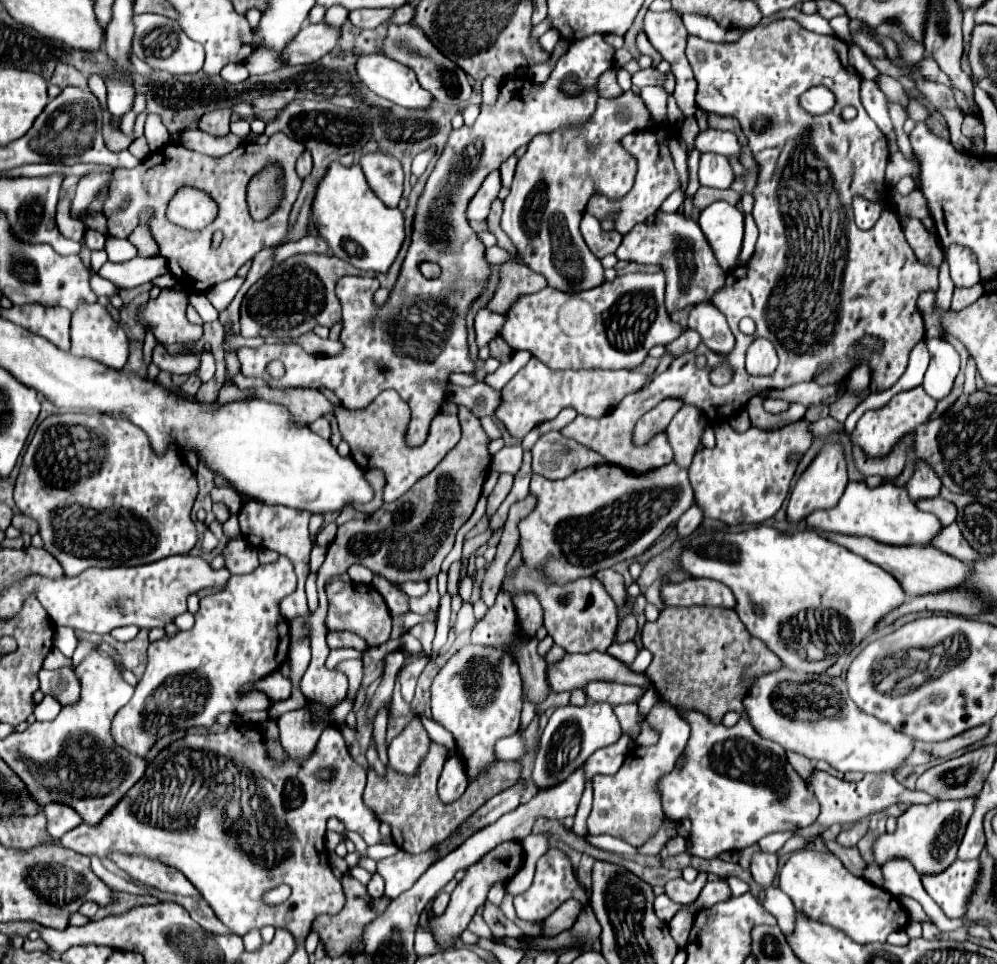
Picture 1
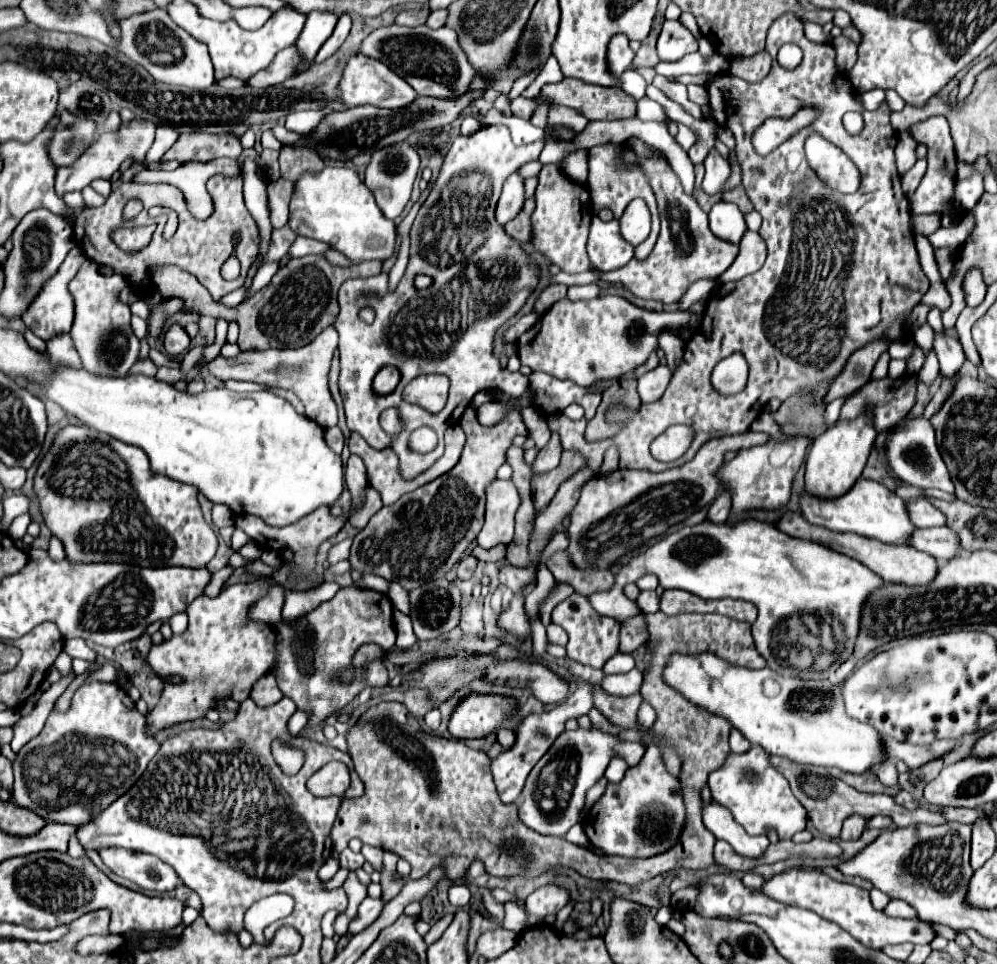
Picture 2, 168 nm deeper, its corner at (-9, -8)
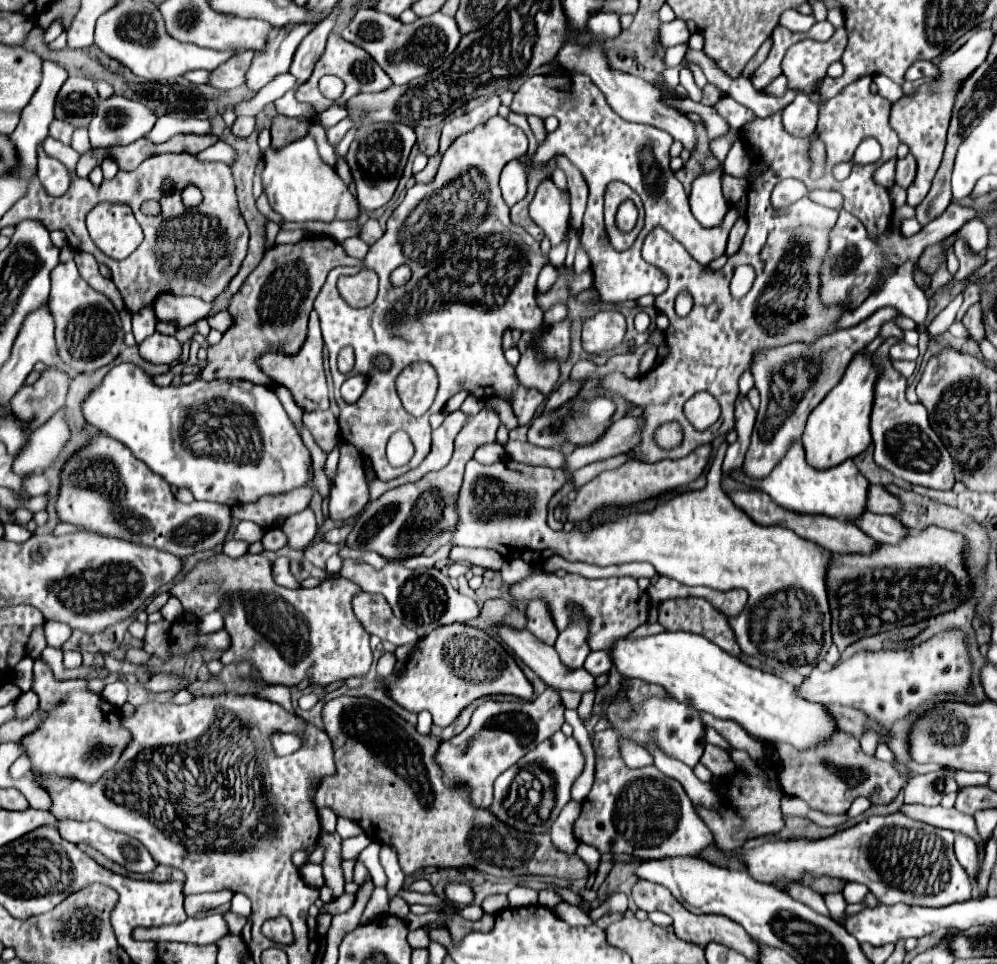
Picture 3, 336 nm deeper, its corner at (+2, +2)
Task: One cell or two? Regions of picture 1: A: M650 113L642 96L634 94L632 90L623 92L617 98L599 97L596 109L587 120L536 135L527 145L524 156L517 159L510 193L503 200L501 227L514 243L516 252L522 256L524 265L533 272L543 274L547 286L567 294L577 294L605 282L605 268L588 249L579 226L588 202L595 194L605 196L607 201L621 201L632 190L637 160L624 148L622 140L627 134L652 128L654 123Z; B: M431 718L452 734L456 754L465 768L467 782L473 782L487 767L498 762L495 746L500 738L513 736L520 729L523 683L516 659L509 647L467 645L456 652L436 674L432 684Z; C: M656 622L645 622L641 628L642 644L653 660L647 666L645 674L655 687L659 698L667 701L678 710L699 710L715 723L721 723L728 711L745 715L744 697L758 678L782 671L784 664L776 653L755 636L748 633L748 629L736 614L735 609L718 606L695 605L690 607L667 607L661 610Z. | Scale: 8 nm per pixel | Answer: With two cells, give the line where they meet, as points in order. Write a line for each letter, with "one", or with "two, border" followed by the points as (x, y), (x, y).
A: one
B: one
C: one

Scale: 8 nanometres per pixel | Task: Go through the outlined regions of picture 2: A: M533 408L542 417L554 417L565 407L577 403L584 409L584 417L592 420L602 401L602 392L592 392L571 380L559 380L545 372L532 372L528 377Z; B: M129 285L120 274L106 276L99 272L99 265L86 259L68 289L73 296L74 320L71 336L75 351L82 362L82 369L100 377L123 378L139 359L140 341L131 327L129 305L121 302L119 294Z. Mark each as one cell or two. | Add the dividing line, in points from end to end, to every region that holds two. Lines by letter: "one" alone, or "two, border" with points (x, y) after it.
A: one
B: one

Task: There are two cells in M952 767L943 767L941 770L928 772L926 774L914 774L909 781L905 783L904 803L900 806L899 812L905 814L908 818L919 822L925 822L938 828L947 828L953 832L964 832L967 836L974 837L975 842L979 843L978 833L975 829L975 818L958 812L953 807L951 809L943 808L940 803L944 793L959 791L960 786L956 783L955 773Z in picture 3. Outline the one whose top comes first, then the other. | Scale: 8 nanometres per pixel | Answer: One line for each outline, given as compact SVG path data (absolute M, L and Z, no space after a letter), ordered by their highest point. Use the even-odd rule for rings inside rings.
M943 767L936 772L914 774L903 787L904 803L922 804L923 806L940 805L944 793L961 789L954 779L954 772L952 767Z
M903 803L899 812L908 818L919 822L925 822L938 828L947 828L953 832L964 832L967 836L974 837L979 843L978 833L975 829L975 818L951 809L937 806L923 806L922 804Z

